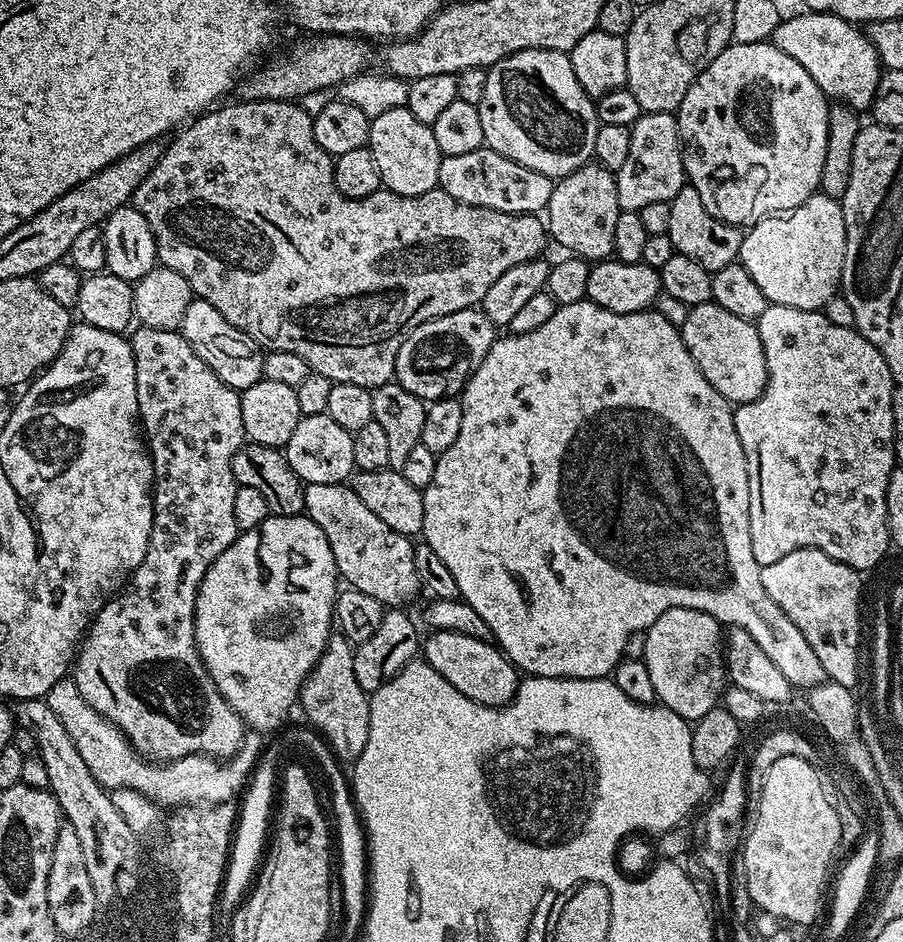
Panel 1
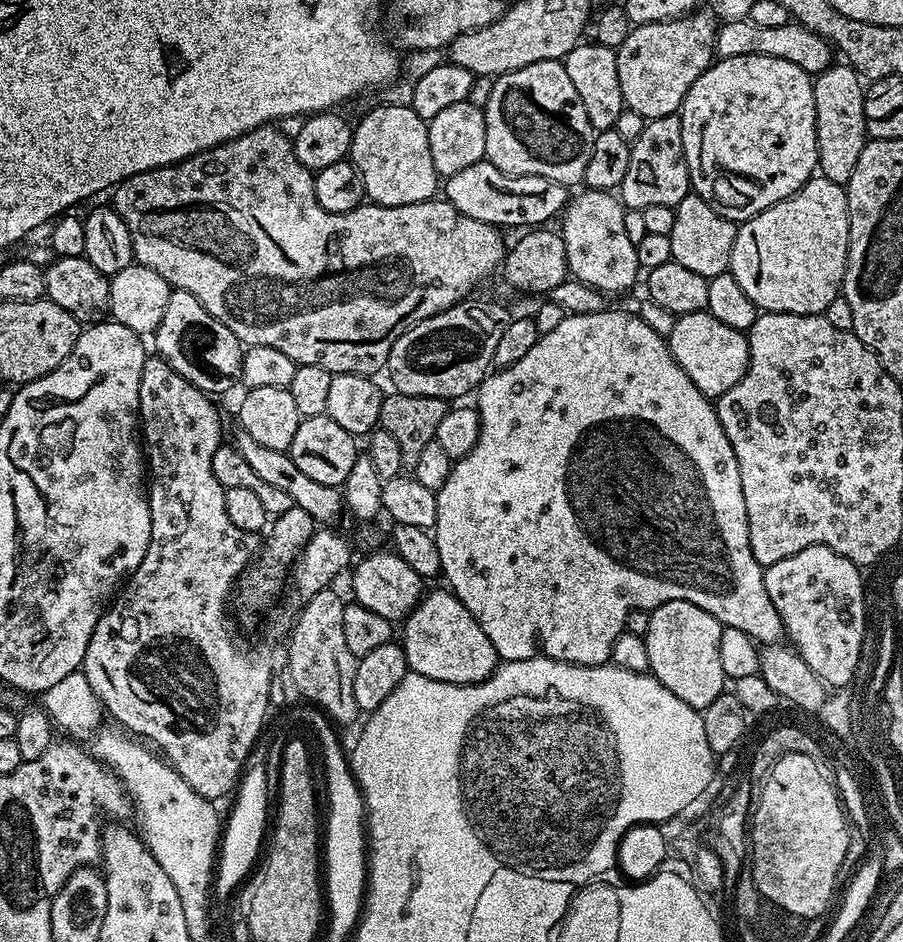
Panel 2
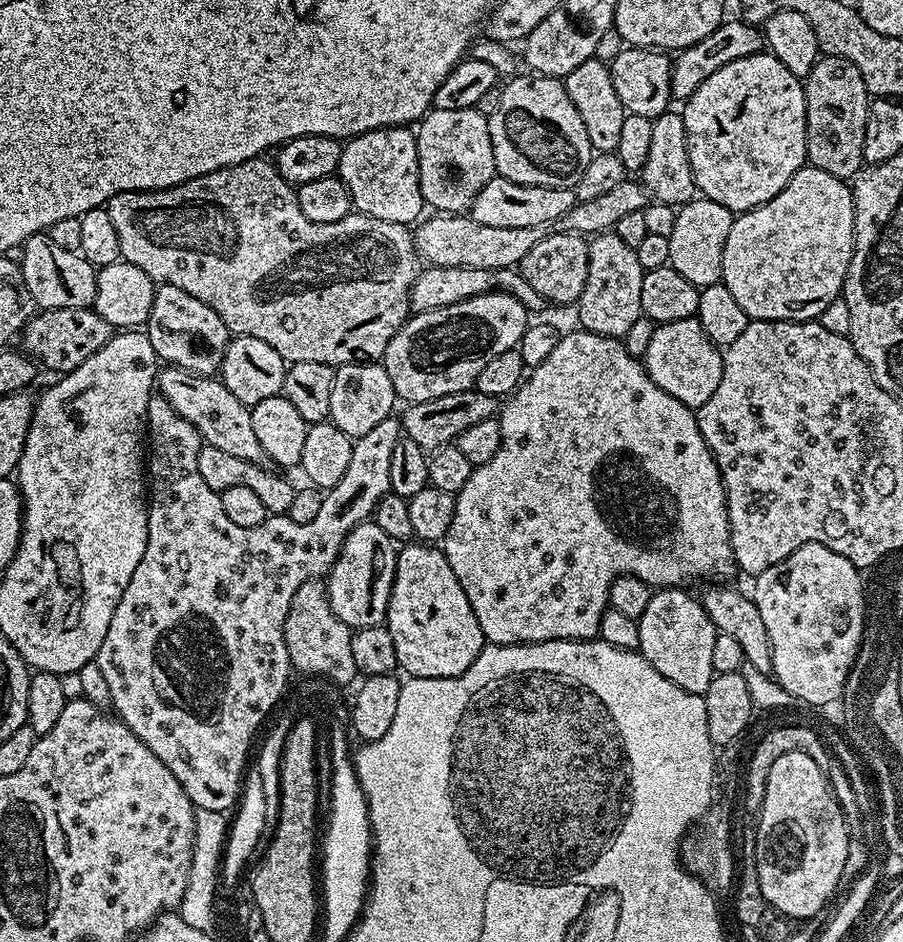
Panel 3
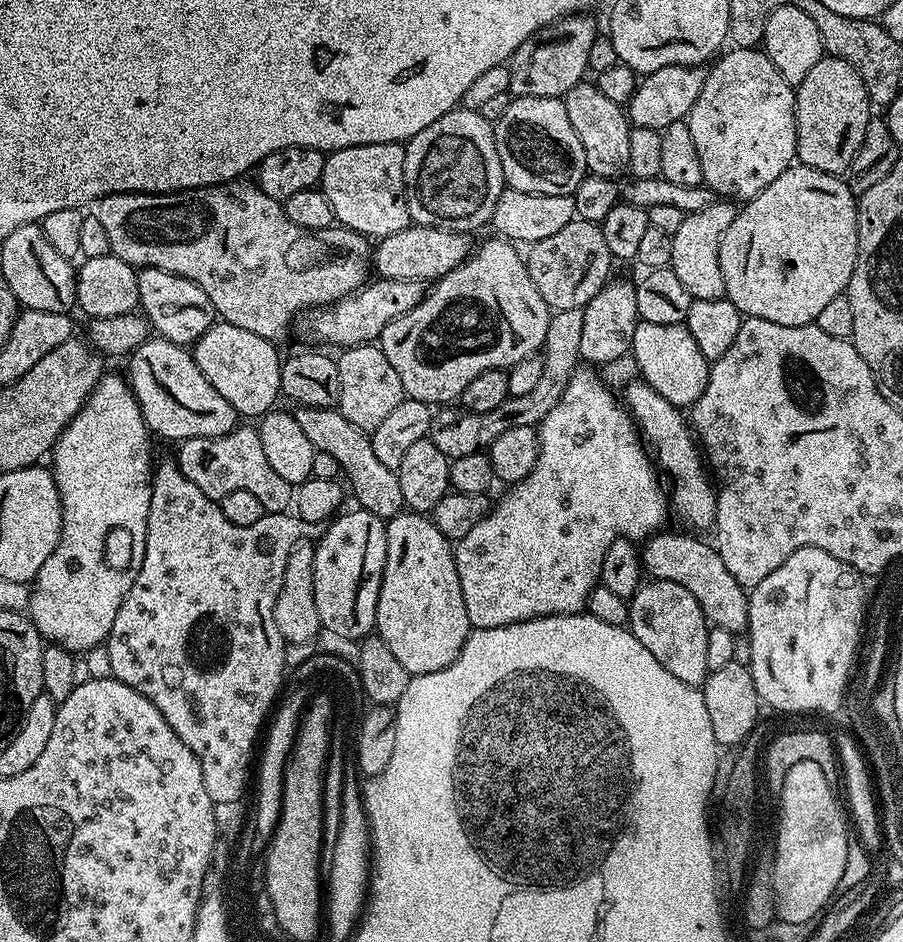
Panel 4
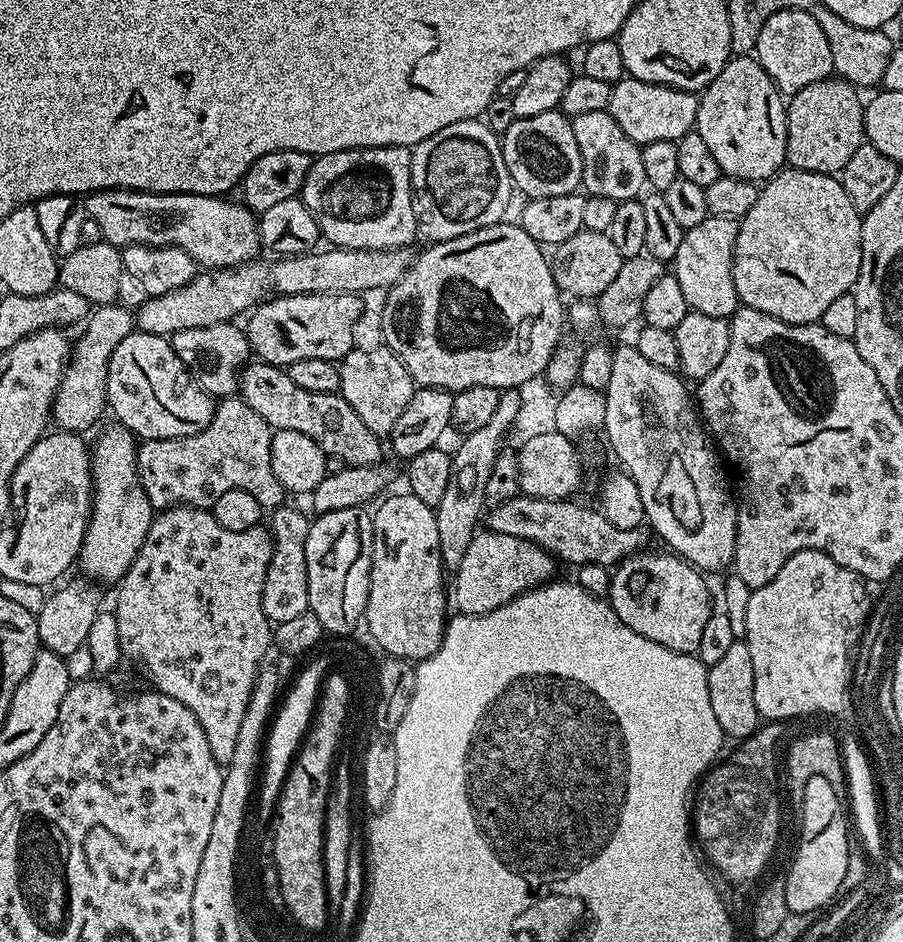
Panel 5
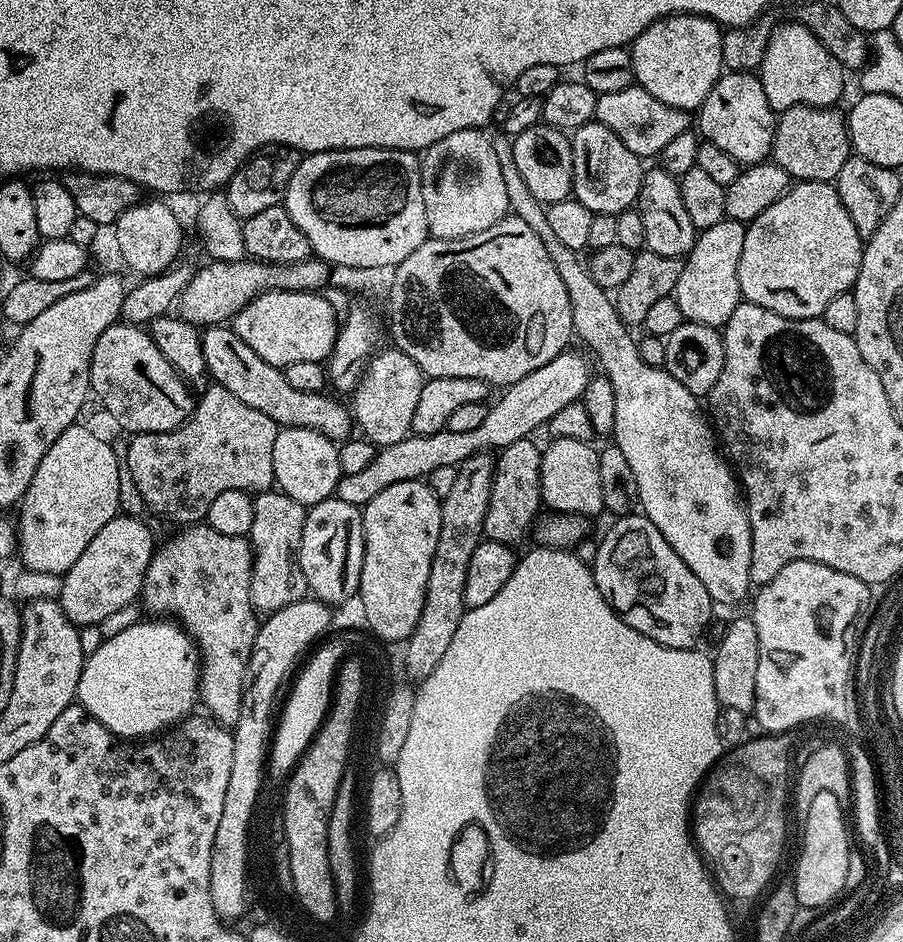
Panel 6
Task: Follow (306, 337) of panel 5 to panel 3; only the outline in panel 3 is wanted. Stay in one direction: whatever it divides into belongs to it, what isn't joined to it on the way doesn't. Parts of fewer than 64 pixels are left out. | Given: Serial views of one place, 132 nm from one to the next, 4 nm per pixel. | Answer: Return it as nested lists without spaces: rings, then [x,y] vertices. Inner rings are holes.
[[[428,266],[425,269],[425,272],[423,269],[412,283],[410,308],[413,313],[442,310],[463,300],[478,298],[478,294],[486,294],[493,289],[508,292],[514,298],[518,298],[518,302],[522,302],[522,306],[528,309],[529,313],[536,314],[546,308],[542,294],[538,294],[538,290],[534,290],[534,286],[530,286],[530,282],[526,282],[526,278],[520,275],[516,268],[496,268],[493,272],[470,266],[442,266],[441,268]]]

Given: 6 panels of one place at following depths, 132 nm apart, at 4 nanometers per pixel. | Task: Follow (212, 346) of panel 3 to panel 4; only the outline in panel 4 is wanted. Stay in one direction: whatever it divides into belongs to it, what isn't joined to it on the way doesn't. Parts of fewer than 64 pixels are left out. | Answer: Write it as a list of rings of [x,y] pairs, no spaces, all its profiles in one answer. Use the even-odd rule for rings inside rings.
[[[141,268],[137,271],[139,311],[148,319],[151,331],[161,340],[169,340],[183,346],[195,345],[214,323],[212,306],[208,296],[194,282],[173,272],[163,272],[157,268]]]

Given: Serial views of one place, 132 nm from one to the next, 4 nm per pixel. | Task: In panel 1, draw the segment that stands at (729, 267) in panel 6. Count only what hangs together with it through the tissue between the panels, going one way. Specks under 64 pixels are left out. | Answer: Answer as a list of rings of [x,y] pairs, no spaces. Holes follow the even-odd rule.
[[[686,186],[678,190],[678,194],[674,194],[668,205],[670,206],[668,237],[679,255],[694,258],[694,262],[698,262],[711,273],[722,270],[722,266],[727,264],[737,263],[740,247],[744,241],[744,232],[737,225],[719,220],[716,213],[711,212],[702,202],[696,188]]]

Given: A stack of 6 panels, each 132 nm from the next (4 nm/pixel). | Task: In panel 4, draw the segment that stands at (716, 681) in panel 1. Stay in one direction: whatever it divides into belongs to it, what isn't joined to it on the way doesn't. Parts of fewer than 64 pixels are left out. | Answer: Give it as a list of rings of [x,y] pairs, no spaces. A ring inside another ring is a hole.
[[[655,579],[642,583],[630,599],[628,624],[638,642],[642,642],[642,646],[646,646],[646,650],[650,650],[656,661],[670,670],[678,682],[703,685],[709,673],[706,666],[706,638],[710,625],[699,608],[697,598],[686,590],[686,586]]]

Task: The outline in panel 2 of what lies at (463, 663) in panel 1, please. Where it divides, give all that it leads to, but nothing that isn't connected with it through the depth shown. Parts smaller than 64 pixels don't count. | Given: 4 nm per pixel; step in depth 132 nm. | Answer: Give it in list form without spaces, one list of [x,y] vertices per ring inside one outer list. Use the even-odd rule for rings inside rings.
[[[451,590],[429,591],[422,596],[416,609],[403,621],[402,647],[409,669],[426,678],[447,684],[477,684],[496,671],[498,657],[486,630],[466,610]]]

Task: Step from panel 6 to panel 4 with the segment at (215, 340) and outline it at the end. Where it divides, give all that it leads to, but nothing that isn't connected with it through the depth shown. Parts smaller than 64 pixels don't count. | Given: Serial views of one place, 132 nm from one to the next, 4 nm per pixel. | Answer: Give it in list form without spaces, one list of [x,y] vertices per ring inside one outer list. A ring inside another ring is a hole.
[[[297,407],[294,415],[298,426],[306,430],[306,438],[316,447],[317,452],[325,452],[338,462],[343,479],[352,483],[352,492],[363,511],[374,514],[385,522],[393,520],[399,512],[405,511],[402,498],[402,486],[398,486],[398,478],[393,469],[387,468],[374,455],[369,433],[354,426],[336,408],[302,408]]]

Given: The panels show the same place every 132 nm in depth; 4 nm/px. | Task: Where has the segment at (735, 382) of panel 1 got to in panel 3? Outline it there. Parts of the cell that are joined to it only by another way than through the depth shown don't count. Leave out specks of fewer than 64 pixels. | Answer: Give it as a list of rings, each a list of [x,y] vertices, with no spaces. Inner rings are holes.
[[[695,316],[682,318],[678,322],[656,324],[654,338],[650,338],[650,346],[646,346],[642,363],[652,381],[662,386],[670,398],[678,398],[678,402],[693,410],[710,402],[710,394],[718,390],[718,382],[722,382],[724,373],[721,349],[710,342]]]

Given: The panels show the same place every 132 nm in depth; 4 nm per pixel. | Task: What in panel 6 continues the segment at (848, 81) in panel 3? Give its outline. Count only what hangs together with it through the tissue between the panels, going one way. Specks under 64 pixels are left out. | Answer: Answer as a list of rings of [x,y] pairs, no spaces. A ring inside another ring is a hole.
[[[794,106],[790,110],[779,113],[772,143],[771,163],[782,166],[782,170],[786,170],[786,174],[796,182],[802,180],[835,181],[838,170],[846,166],[852,152],[845,113],[836,111],[840,110],[835,107]]]

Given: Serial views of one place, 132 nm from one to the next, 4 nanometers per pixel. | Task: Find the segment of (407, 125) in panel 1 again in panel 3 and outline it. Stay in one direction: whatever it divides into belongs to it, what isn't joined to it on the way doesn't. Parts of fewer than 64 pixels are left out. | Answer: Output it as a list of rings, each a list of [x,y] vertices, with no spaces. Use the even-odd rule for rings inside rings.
[[[411,127],[375,128],[364,132],[361,136],[353,136],[340,149],[340,166],[338,175],[350,190],[352,207],[357,213],[374,218],[382,218],[386,222],[415,225],[421,219],[426,205],[422,198],[420,179],[418,178],[418,146],[416,133]]]

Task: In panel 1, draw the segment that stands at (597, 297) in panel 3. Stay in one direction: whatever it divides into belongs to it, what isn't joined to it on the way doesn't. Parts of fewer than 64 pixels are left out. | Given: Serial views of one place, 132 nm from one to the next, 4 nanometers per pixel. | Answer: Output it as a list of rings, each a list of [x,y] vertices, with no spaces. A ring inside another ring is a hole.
[[[589,162],[553,183],[546,209],[546,231],[573,257],[587,262],[606,260],[613,255],[614,226],[621,210],[614,173],[601,164]]]

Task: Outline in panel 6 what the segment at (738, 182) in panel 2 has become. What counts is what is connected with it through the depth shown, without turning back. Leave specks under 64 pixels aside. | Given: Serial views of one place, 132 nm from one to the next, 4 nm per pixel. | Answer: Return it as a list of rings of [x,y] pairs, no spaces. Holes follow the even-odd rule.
[[[725,71],[710,94],[706,94],[698,115],[699,135],[707,143],[718,146],[718,150],[726,150],[726,154],[730,154],[737,164],[763,164],[771,157],[778,116],[772,111],[770,102],[766,102],[766,90],[762,90],[759,75]]]

